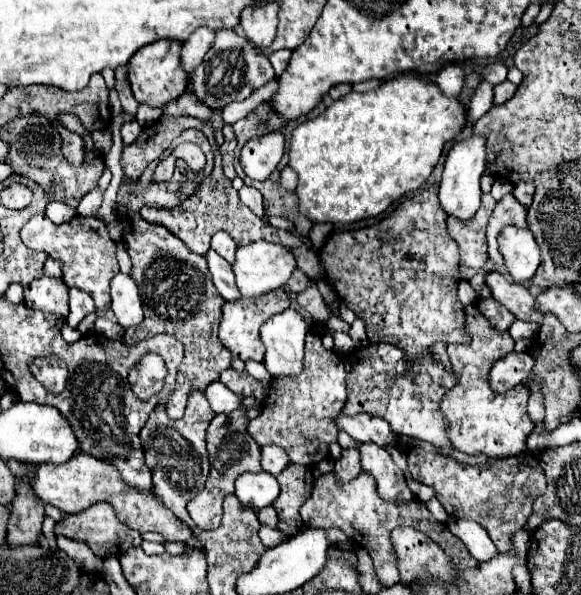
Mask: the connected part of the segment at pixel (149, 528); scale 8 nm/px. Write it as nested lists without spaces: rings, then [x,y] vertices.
[[[84,452],[74,454],[64,464],[38,464],[34,468],[30,484],[34,494],[44,504],[52,504],[66,514],[78,514],[96,502],[108,502],[114,506],[118,518],[138,532],[160,532],[168,542],[188,542],[194,536],[192,530],[180,522],[156,496],[126,488],[112,464],[100,462],[98,458],[92,458]]]

